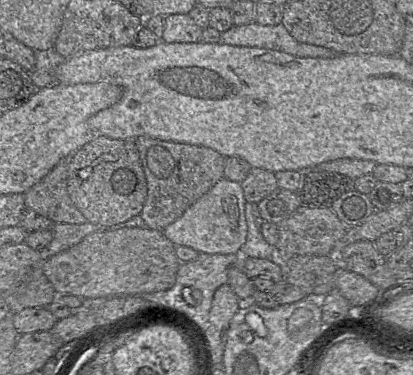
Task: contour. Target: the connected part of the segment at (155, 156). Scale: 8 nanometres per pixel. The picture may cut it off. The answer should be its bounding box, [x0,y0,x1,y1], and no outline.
[135,136,226,231]

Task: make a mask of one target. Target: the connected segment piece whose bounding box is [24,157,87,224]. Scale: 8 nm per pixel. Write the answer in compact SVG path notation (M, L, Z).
M65 157L38 183L24 193L26 209L32 209L54 223L84 224L87 219L76 208L68 191L68 168L71 157Z

